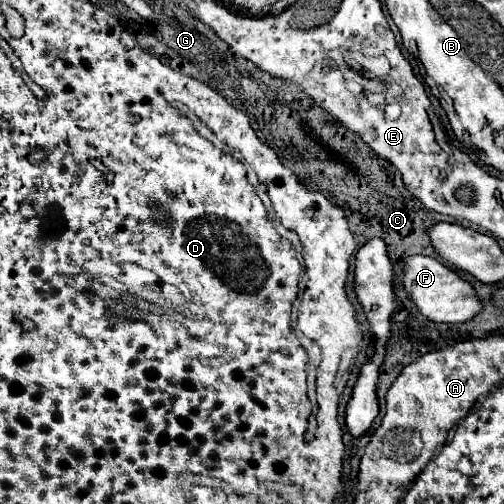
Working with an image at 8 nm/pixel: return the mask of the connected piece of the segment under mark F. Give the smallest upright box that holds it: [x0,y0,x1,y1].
[403,256,483,324]

